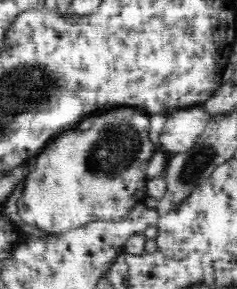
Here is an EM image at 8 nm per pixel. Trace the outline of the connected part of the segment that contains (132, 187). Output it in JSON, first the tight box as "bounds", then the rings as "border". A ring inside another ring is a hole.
{"bounds":[16,109,155,234],"border":[[[111,109],[93,117],[89,131],[65,131],[55,137],[51,145],[45,146],[31,161],[21,197],[16,205],[20,219],[27,225],[38,227],[48,234],[59,234],[69,229],[83,227],[91,221],[119,221],[129,214],[146,195],[146,169],[155,153],[149,143],[151,115],[141,113],[142,109]]]}

